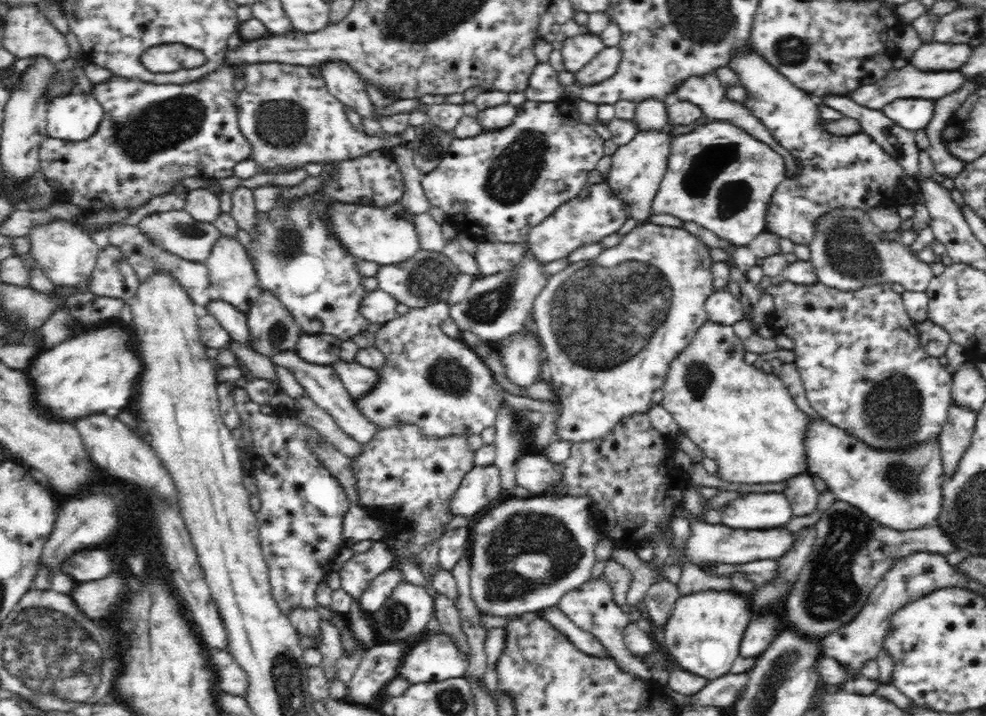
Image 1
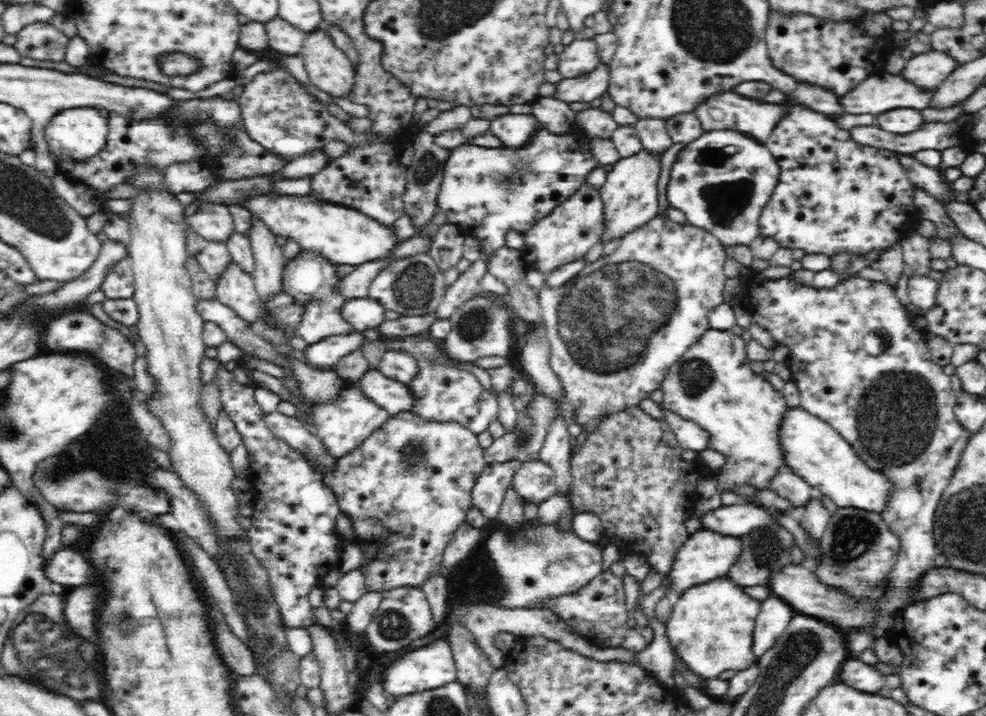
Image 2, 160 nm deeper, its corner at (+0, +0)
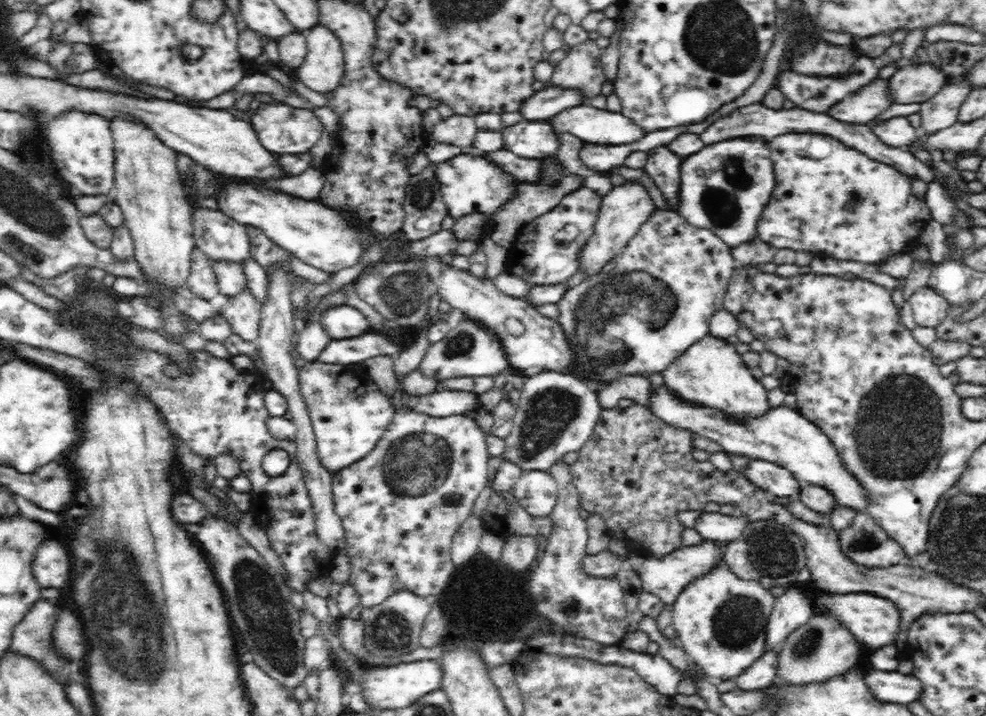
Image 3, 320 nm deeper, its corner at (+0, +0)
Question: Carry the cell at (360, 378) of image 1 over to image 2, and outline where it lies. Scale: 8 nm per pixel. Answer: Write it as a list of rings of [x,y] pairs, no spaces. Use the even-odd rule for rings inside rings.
[[[370,369],[356,383],[367,398],[387,414],[412,412],[414,408],[415,399],[409,387],[384,376],[379,370]]]

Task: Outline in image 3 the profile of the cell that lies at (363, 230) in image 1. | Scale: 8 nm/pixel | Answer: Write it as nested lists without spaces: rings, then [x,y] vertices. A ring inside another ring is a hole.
[[[214,176],[219,211],[230,219],[253,226],[272,239],[285,251],[294,254],[302,263],[340,276],[344,268],[355,266],[365,251],[365,232],[350,227],[338,212],[318,200],[306,200],[288,193],[266,188],[262,182],[239,177]]]

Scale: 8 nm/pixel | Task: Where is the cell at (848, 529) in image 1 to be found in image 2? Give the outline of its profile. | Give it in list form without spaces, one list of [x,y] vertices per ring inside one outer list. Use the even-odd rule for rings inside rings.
[[[838,508],[830,517],[819,544],[821,561],[813,573],[822,583],[839,588],[858,600],[878,600],[878,584],[897,563],[900,540],[887,528],[879,513],[859,508]]]

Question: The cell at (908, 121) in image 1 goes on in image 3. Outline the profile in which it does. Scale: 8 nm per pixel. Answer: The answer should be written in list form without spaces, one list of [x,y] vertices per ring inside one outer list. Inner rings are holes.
[[[898,116],[870,126],[872,133],[888,147],[904,148],[913,144],[918,138],[919,131],[910,126],[907,118]]]

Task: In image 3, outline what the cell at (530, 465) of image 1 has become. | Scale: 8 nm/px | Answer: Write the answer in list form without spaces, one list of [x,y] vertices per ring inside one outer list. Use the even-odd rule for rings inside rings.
[[[524,471],[511,489],[519,505],[532,517],[550,517],[558,504],[558,483],[546,471]]]

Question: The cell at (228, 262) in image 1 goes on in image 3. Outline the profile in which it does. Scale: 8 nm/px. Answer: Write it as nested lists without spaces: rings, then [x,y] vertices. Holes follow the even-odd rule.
[[[248,291],[238,292],[236,296],[228,296],[221,314],[230,323],[232,332],[250,343],[256,342],[261,323],[261,308],[256,297]]]

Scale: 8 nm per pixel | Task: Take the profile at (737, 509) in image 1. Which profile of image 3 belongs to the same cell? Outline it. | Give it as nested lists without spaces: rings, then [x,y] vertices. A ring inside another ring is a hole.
[[[701,510],[693,529],[705,541],[717,541],[720,544],[730,543],[737,540],[747,528],[750,520],[744,515],[732,517],[719,512],[706,512]]]

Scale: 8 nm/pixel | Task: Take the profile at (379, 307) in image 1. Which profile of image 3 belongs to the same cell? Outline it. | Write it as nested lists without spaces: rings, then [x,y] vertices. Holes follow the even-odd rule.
[[[346,304],[321,311],[318,323],[325,328],[330,341],[360,336],[371,331],[366,317],[358,309]]]

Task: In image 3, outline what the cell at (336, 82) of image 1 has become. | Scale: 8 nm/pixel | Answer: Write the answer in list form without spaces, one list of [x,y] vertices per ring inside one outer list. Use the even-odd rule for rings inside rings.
[[[323,25],[304,31],[304,36],[307,57],[298,69],[299,80],[316,92],[334,90],[342,81],[345,65],[339,38]]]

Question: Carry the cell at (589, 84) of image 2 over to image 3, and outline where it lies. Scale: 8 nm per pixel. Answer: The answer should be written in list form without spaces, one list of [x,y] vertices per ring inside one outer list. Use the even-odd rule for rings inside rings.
[[[552,85],[528,96],[518,108],[518,112],[523,120],[548,122],[559,112],[578,106],[581,101],[580,91]]]

